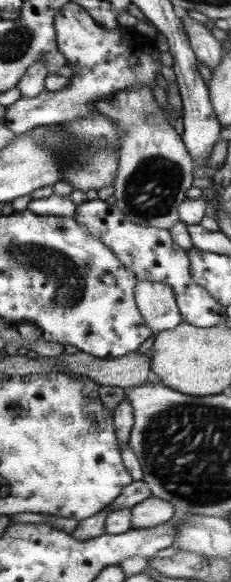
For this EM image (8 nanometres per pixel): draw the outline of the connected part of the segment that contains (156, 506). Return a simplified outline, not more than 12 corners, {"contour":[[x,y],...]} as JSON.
{"contour":[[149,497],[130,508],[131,529],[154,528],[177,512]]}

